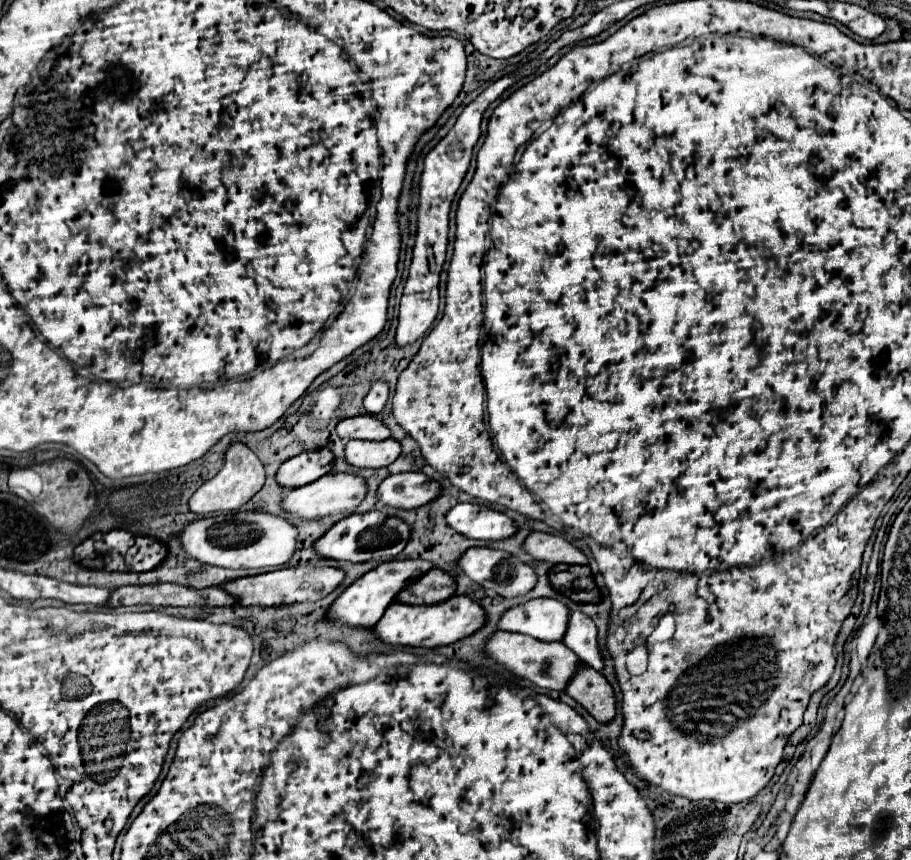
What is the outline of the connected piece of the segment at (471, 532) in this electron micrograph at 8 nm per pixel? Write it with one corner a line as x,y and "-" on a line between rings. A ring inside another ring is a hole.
457,504
445,514
445,520
455,532
475,540
501,540
517,532
511,518
481,504

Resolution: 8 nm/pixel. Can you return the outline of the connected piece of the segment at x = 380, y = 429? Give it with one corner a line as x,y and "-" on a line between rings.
373,416
345,418
337,424
335,432
341,440
385,440
391,436
391,430

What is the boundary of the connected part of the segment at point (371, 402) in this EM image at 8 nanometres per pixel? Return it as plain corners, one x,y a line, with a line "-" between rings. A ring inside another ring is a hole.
375,380
375,382
371,382
369,394
365,396
363,406
369,414
377,414
383,410
387,398
389,398
389,384
385,380

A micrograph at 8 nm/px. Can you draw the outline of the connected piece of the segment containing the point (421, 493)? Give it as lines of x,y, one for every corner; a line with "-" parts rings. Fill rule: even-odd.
421,472
387,476
377,488
377,500
387,508
419,508
437,496
437,482

